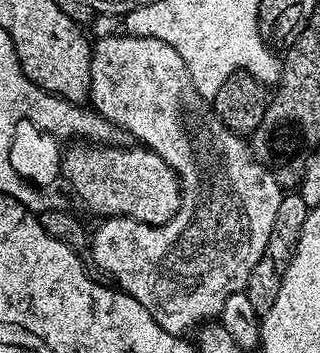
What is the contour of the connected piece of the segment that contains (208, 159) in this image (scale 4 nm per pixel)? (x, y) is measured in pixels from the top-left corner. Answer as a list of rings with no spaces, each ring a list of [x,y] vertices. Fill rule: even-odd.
[[[124,32],[118,34],[118,38],[101,38],[98,42],[92,43],[93,55],[91,56],[91,84],[89,85],[88,101],[91,103],[92,109],[102,114],[108,122],[112,122],[114,127],[121,129],[122,126],[133,137],[133,140],[140,143],[142,147],[155,151],[177,173],[177,177],[181,180],[181,203],[179,212],[175,212],[172,220],[162,226],[143,224],[135,221],[134,218],[106,217],[102,221],[105,223],[97,231],[95,229],[92,231],[91,255],[93,254],[94,260],[97,261],[98,268],[106,270],[120,289],[135,300],[139,300],[139,304],[143,304],[143,308],[147,308],[147,312],[151,312],[151,316],[155,320],[155,324],[159,324],[159,328],[163,328],[169,334],[185,336],[188,335],[189,329],[192,331],[194,328],[216,319],[220,315],[223,304],[227,304],[227,296],[244,291],[245,285],[249,283],[251,268],[255,268],[255,264],[259,264],[259,260],[267,248],[267,239],[271,236],[271,224],[275,224],[275,212],[279,212],[279,204],[283,197],[283,187],[277,183],[272,172],[253,157],[250,143],[242,135],[228,130],[223,124],[223,120],[219,120],[212,105],[203,96],[199,96],[195,84],[189,79],[187,64],[183,64],[183,56],[179,56],[179,52],[175,52],[175,48],[171,48],[171,44],[163,44],[163,40],[154,38],[137,38],[133,34]]]

